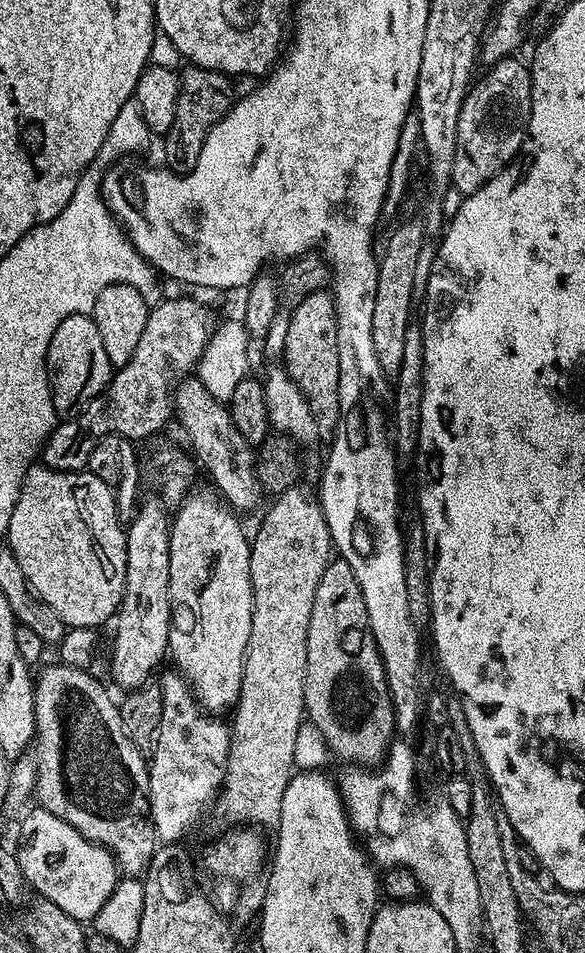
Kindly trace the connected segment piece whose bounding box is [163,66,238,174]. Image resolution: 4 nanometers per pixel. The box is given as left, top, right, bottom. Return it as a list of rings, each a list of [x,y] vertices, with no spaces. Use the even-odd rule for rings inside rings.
[[[195,66],[185,67],[179,73],[180,93],[178,94],[178,110],[174,114],[174,126],[163,137],[164,160],[168,171],[183,174],[194,170],[198,162],[198,154],[204,145],[204,139],[210,130],[232,108],[238,92],[232,89],[233,81],[222,72],[206,70]]]

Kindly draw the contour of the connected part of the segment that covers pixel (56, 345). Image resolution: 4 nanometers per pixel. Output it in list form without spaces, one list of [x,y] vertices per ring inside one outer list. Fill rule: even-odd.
[[[70,314],[70,318],[54,330],[48,351],[48,381],[57,413],[75,413],[85,402],[100,395],[112,381],[113,375],[110,358],[106,358],[106,346],[102,346],[102,334],[98,334],[98,326],[91,315]]]

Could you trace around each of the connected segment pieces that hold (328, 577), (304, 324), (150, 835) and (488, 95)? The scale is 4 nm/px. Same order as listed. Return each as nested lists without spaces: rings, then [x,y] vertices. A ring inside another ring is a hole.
[[[339,558],[329,559],[318,590],[314,590],[308,647],[304,710],[328,744],[329,753],[349,760],[352,766],[372,766],[375,760],[383,761],[394,737],[384,663],[368,631],[366,602],[358,578],[354,578],[348,563]]]
[[[331,291],[311,292],[295,301],[286,335],[282,367],[302,392],[314,422],[322,434],[332,434],[340,420],[340,363],[338,362],[338,322]]]
[[[53,662],[34,680],[36,697],[36,736],[34,759],[36,762],[37,800],[43,811],[62,818],[86,839],[101,844],[116,857],[116,867],[125,877],[136,878],[152,863],[158,851],[156,828],[152,824],[152,811],[148,805],[148,760],[145,753],[130,742],[122,730],[122,718],[117,701],[92,677],[91,671]]]
[[[520,58],[500,60],[491,65],[488,73],[481,80],[479,77],[464,95],[458,114],[456,157],[450,184],[465,197],[482,190],[490,178],[515,161],[524,147],[532,113],[532,74],[525,61],[523,64],[516,59]]]

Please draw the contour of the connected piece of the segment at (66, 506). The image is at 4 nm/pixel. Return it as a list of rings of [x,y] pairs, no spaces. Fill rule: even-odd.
[[[43,464],[28,468],[18,502],[10,516],[7,547],[18,559],[29,589],[47,603],[65,627],[100,628],[115,617],[124,596],[127,533],[116,508],[116,500],[104,482],[92,472],[58,471]]]

